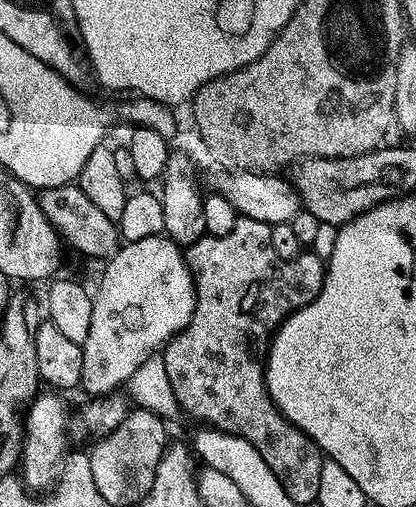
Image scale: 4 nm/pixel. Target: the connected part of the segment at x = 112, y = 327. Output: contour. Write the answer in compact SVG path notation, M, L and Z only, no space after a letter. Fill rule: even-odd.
M167 235L125 243L116 249L103 268L100 285L94 288L90 334L86 334L82 345L82 378L79 387L85 388L92 398L123 389L144 362L157 355L172 337L188 325L196 305L196 286L188 263L184 260L184 252Z

